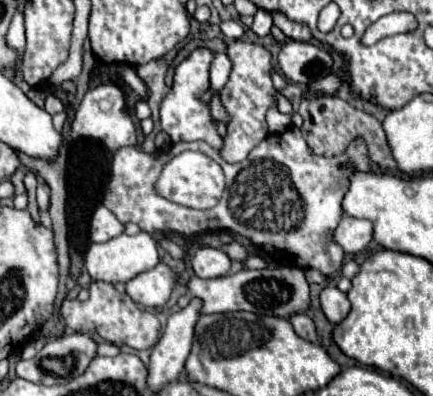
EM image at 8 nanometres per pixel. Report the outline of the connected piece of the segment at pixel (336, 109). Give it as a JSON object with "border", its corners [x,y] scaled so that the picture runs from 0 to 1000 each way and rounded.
{"border":[[[748,240],[748,245],[711,245],[711,250],[697,250],[693,270],[688,270],[688,285],[697,290],[702,301],[702,316],[697,316],[697,341],[707,346],[707,361],[716,366],[716,376],[734,391],[753,391],[753,396],[767,396],[767,391],[785,391],[799,366],[818,351],[818,346],[836,346],[850,366],[850,396],[855,407],[864,407],[882,432],[901,432],[910,442],[919,442],[919,412],[915,402],[905,396],[905,381],[896,371],[896,356],[891,356],[891,336],[887,336],[887,321],[882,311],[845,285],[845,280],[831,280],[813,265],[804,265],[799,255],[790,255],[785,245],[776,240]]]}

